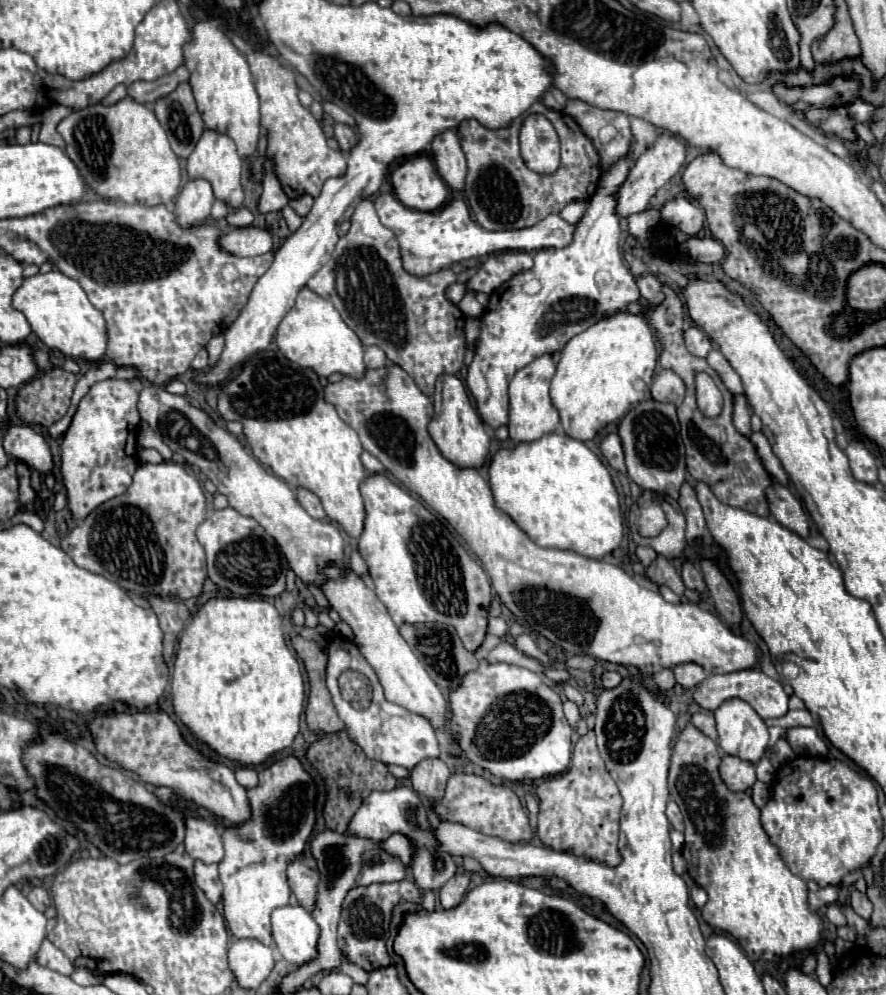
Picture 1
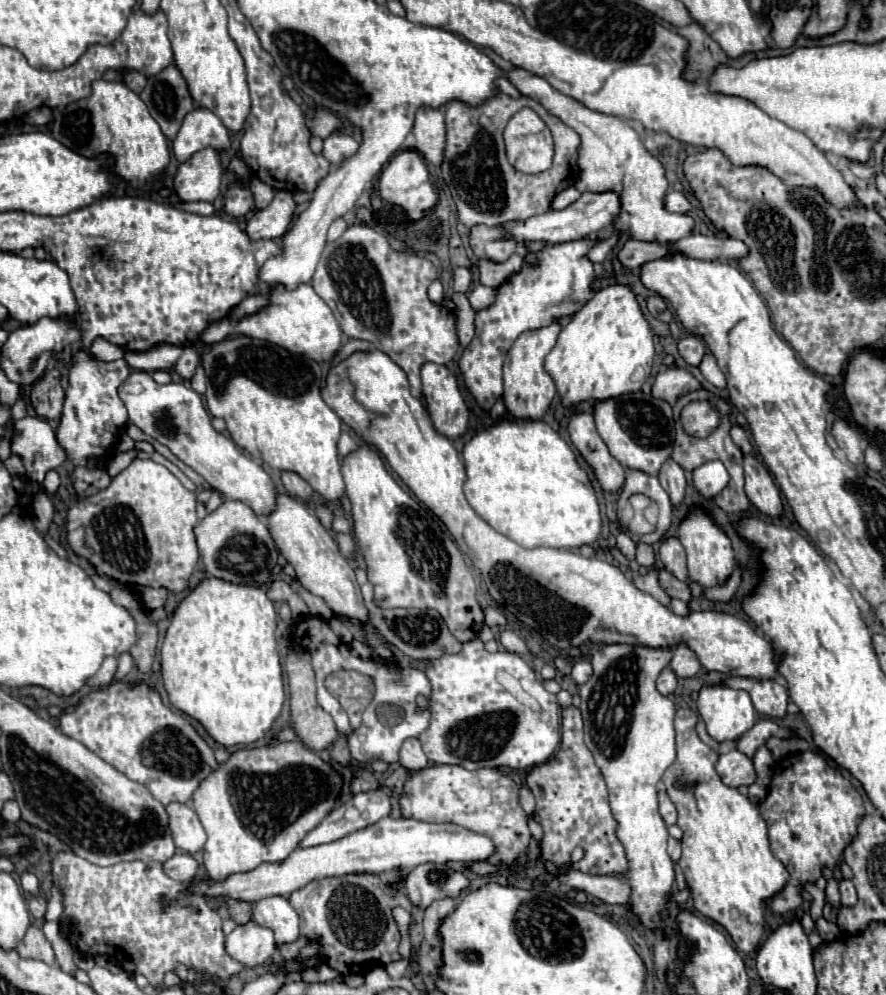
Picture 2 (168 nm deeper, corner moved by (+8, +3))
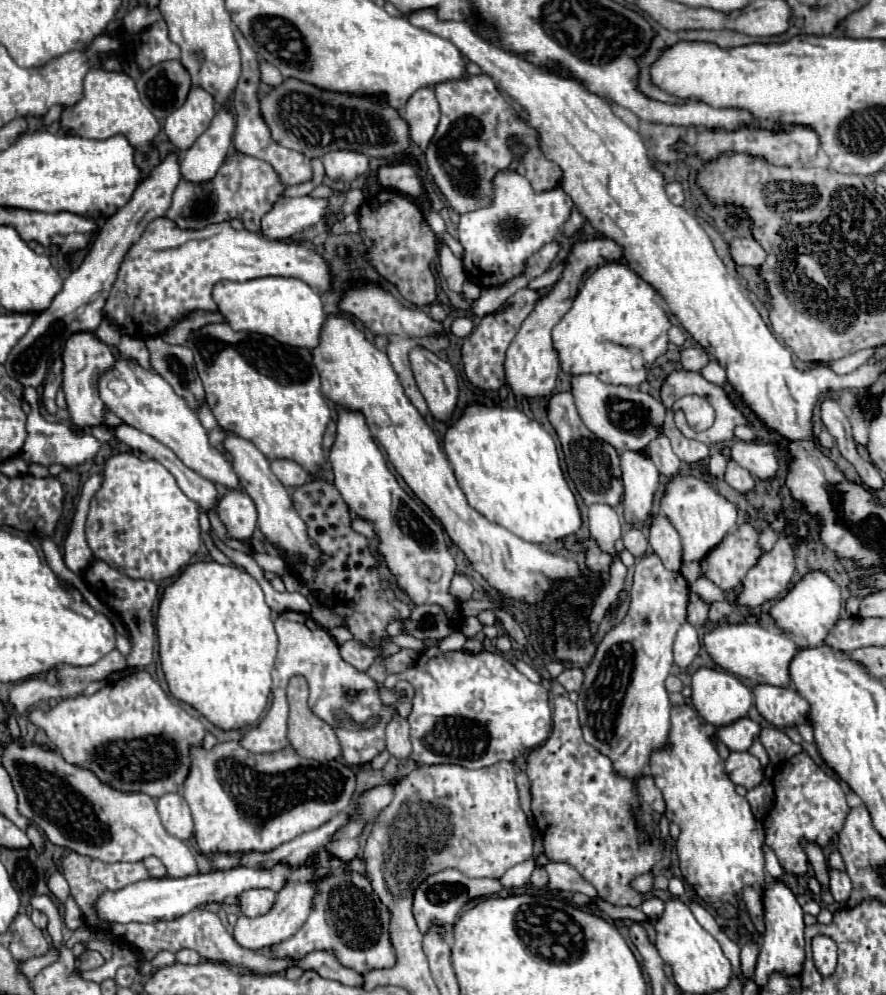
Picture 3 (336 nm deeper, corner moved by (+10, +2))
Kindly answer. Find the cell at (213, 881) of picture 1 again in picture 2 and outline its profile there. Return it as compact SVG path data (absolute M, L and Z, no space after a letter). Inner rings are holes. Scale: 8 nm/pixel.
M174 854L164 864L164 872L170 878L176 878L176 880L186 882L186 884L190 884L198 878L198 868L200 868L200 864L190 854Z

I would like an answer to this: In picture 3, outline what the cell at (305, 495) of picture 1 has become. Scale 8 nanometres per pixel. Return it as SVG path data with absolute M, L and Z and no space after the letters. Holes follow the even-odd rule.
M274 459L270 461L272 473L282 481L284 487L300 487L302 483L310 481L310 475L292 459Z

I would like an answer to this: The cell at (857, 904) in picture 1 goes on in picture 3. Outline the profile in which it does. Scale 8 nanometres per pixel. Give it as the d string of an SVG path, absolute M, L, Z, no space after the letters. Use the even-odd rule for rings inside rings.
M830 869L828 875L830 875L830 893L832 893L832 897L838 903L846 903L848 897L850 897L850 891L852 891L850 877L846 875L846 871L836 871L836 869Z

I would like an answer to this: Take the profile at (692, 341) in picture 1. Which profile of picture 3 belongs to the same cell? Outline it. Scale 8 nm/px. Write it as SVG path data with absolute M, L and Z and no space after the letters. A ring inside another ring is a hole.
M698 345L682 349L682 367L686 371L700 371L702 367L708 365L708 361L710 361L708 353Z

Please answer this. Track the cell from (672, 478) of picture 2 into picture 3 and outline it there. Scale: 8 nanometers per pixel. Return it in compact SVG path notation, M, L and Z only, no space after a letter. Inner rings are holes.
M662 427L658 429L658 437L646 447L646 453L650 455L650 459L658 467L660 475L664 475L664 477L670 479L672 475L676 475L680 471L680 459L672 451L668 437L662 433Z

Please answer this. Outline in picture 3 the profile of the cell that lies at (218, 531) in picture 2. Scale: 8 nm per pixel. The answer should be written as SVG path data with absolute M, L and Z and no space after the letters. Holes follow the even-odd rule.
M242 489L228 491L218 503L218 517L234 539L250 539L256 529L256 507L250 495Z

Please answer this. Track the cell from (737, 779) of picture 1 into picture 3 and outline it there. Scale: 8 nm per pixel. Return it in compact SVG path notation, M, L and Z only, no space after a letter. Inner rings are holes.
M730 753L726 759L726 773L736 785L742 785L746 789L760 785L764 779L760 761L750 753Z

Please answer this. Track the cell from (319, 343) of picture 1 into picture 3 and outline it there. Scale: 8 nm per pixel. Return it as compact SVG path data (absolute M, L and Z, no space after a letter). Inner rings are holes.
M260 277L248 283L218 281L212 289L212 297L218 313L226 317L234 331L258 331L260 335L270 335L292 347L314 349L318 345L324 323L324 309L320 295L302 279Z

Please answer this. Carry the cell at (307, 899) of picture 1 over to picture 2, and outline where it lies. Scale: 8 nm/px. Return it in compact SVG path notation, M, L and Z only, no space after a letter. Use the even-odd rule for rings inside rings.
M346 874L346 876L338 876L338 878L312 880L304 888L298 888L290 894L290 904L300 916L300 938L294 944L280 946L284 960L296 958L300 946L304 946L304 942L308 942L308 938L316 938L316 936L322 938L322 954L324 954L326 964L330 968L338 970L342 976L366 974L368 970L372 970L376 966L386 966L388 962L394 962L400 958L400 954L398 954L400 932L398 932L396 922L392 920L392 908L404 906L410 912L412 902L408 900L408 896L404 892L382 882L376 874Z

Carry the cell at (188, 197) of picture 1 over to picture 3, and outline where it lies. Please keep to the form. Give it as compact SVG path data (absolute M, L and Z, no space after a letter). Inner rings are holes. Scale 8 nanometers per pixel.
M220 107L210 127L194 141L190 149L182 153L182 177L194 183L202 183L202 179L212 179L218 167L224 163L224 157L228 155L232 133L234 115L226 107Z

